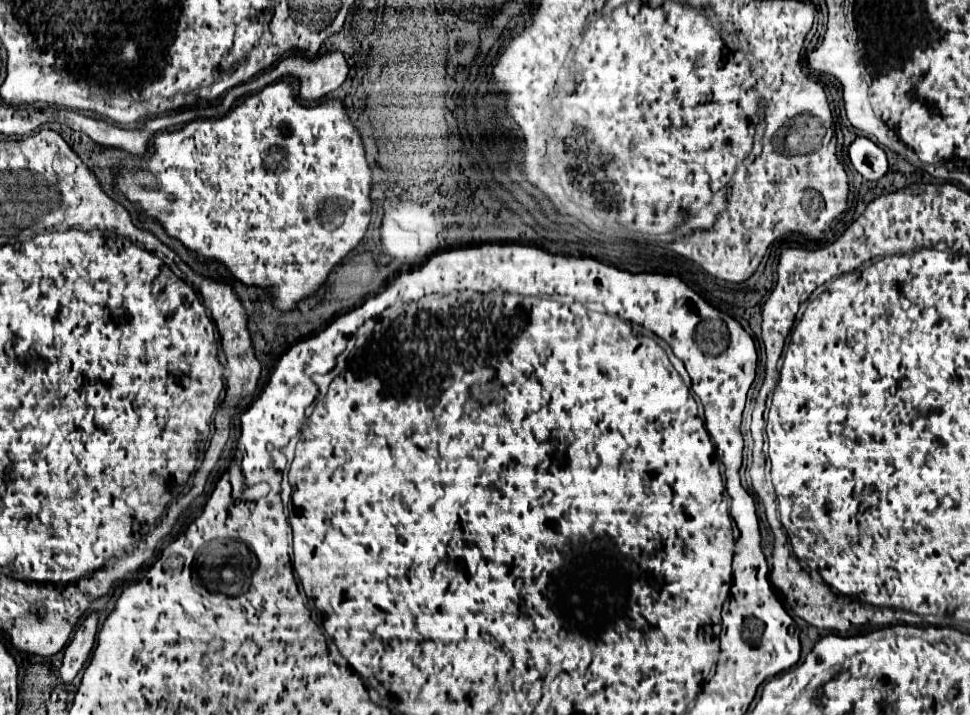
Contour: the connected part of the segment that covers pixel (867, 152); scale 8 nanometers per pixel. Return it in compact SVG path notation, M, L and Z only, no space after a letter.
M857 137L851 143L849 159L857 173L861 173L867 181L879 181L889 169L885 151L867 137Z

